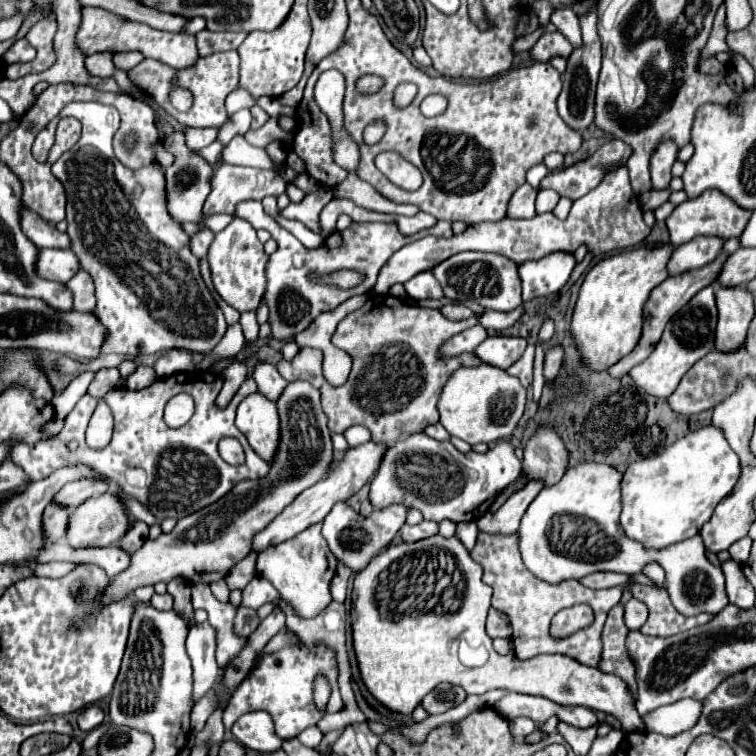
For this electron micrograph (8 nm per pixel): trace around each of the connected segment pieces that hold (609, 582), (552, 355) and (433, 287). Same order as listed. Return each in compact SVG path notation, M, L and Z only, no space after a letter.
M590 573L586 577L582 577L580 581L582 585L590 587L590 589L606 589L606 587L622 587L628 583L628 575L622 573Z
M560 345L550 347L544 357L544 377L554 379L560 371L560 363L562 363L562 347Z
M424 271L418 273L416 277L412 277L410 281L404 283L404 289L408 293L410 299L420 301L420 299L440 299L442 297L442 289L438 285L438 281L434 279L432 271Z

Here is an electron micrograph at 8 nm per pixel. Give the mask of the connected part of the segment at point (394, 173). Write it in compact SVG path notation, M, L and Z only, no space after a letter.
M382 151L375 158L376 167L398 187L418 189L422 185L422 173L410 161L404 161L400 153Z

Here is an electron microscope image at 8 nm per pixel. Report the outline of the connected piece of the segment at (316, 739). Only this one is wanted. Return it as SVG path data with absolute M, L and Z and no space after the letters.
M309 727L304 730L302 735L298 735L298 741L305 746L316 746L320 744L323 738L323 733L321 733L318 727Z

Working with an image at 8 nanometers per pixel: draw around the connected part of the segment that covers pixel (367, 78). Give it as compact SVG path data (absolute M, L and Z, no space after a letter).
M364 75L364 77L360 77L358 83L356 83L358 93L368 93L368 95L378 93L382 87L384 87L384 81L382 81L382 77L378 77L378 75Z

